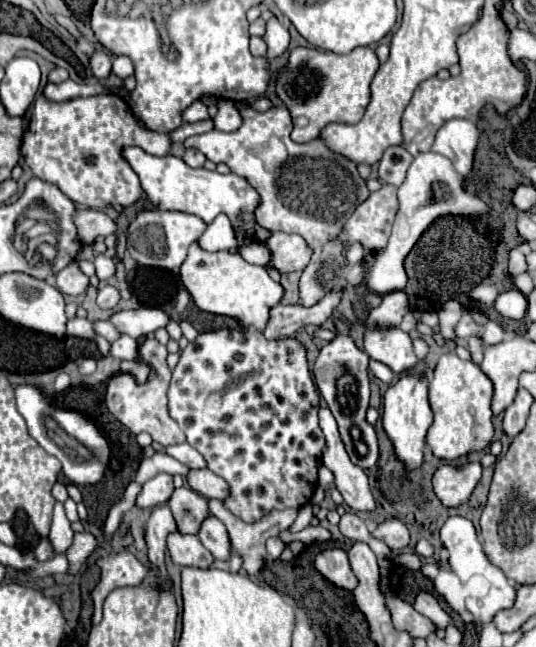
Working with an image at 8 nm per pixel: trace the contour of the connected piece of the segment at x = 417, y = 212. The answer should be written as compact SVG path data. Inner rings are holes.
M434 152L418 154L412 160L412 164L408 168L408 176L402 182L402 186L398 188L398 200L402 200L402 204L400 204L400 210L396 214L396 222L394 222L388 246L390 246L390 252L398 252L398 248L402 248L402 260L412 250L412 246L422 236L422 232L438 216L444 216L444 214L484 216L488 212L488 208L482 200L478 200L476 196L468 196L468 192L464 192L462 178L454 170L452 162L446 156L440 156L440 154L434 154ZM434 188L438 188L438 196L436 196ZM454 204L456 204L456 208L454 208Z

